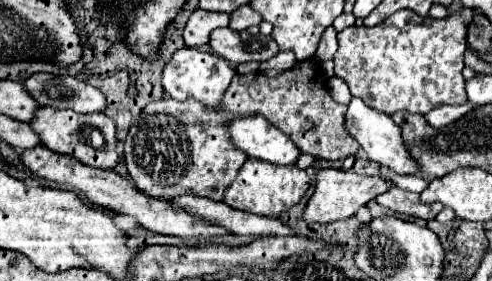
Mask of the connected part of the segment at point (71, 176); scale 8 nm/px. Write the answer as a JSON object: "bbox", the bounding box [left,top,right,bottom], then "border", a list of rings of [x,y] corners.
{"bbox":[20,145,228,237],"border":[[[44,145],[32,147],[32,149],[22,149],[20,151],[20,161],[38,177],[52,181],[52,183],[60,183],[60,185],[68,185],[74,191],[78,191],[80,195],[84,195],[90,203],[106,207],[114,213],[126,213],[132,215],[144,229],[154,231],[154,233],[164,233],[164,235],[178,235],[178,237],[214,237],[214,235],[224,235],[228,233],[222,227],[216,227],[212,223],[208,223],[206,219],[194,217],[190,213],[186,213],[184,209],[174,207],[170,201],[162,201],[162,199],[154,199],[148,197],[144,193],[140,193],[138,189],[134,189],[126,179],[118,177],[118,173],[108,171],[108,169],[98,169],[98,167],[86,167],[80,161],[74,161],[74,157],[70,155],[62,155],[62,153],[54,153],[50,149],[46,149]]]}

